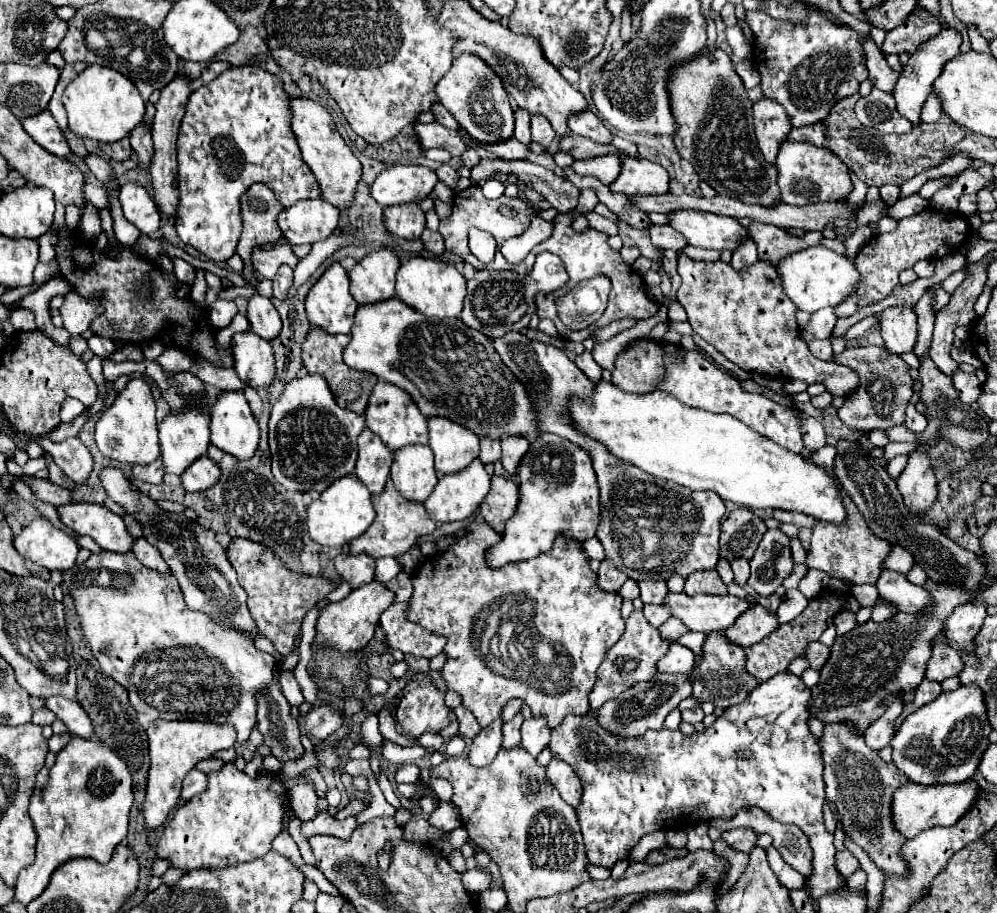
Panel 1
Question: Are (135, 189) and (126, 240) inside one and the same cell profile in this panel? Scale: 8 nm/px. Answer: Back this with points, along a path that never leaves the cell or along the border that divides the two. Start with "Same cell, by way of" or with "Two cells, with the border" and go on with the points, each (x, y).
Two cells, with the border (118, 191), (118, 197), (119, 202), (121, 203), (123, 216), (133, 226), (136, 226), (139, 229), (139, 232), (141, 232), (141, 234)

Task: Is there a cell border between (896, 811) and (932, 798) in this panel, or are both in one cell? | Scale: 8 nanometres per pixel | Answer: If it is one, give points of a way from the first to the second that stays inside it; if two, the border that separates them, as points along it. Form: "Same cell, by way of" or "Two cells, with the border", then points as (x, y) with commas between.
Same cell, by way of (914, 802)

